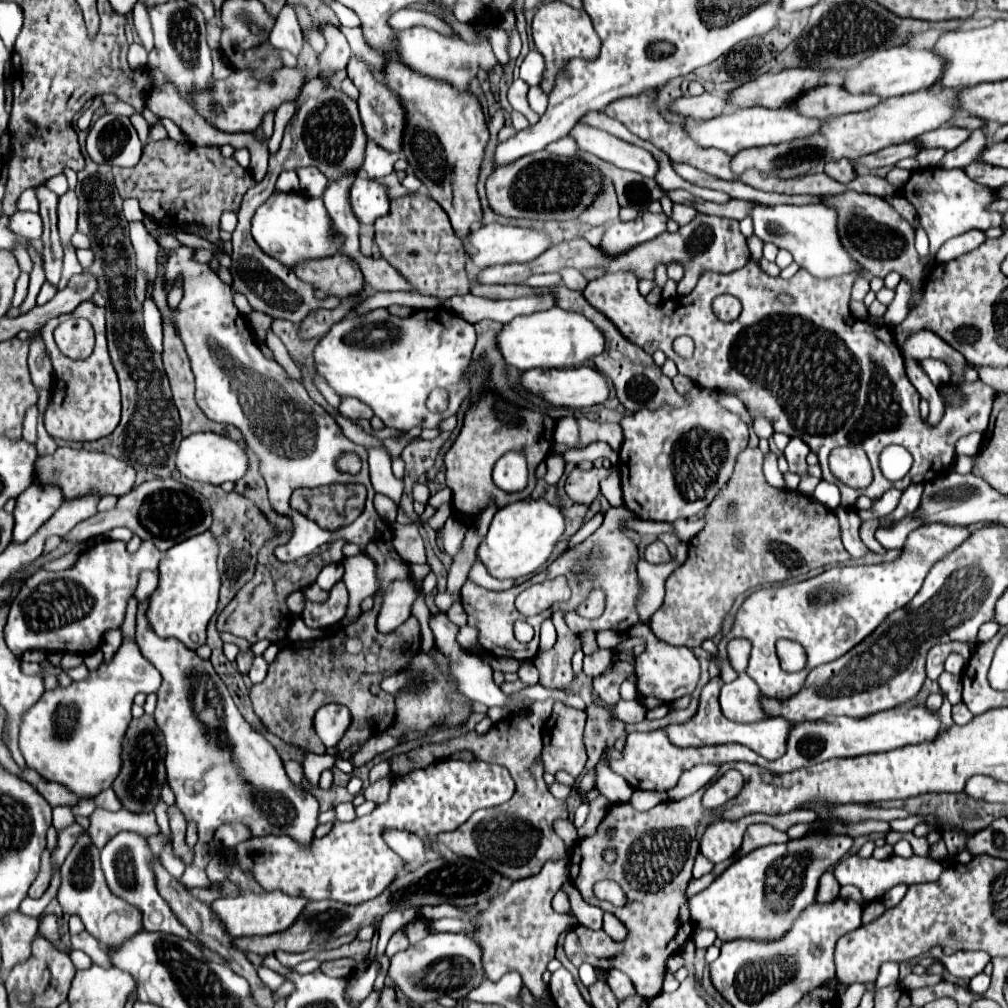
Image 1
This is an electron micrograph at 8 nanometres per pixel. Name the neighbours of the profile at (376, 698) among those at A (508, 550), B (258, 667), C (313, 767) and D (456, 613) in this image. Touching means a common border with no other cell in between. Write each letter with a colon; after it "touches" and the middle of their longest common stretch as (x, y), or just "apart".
A: apart
B: touches (265, 676)
C: touches (315, 753)
D: apart

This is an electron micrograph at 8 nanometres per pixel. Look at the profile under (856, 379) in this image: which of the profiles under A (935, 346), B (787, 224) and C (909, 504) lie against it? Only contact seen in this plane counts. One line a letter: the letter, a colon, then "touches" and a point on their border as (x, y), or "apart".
A: touches (901, 351)
B: touches (827, 278)
C: touches (911, 485)

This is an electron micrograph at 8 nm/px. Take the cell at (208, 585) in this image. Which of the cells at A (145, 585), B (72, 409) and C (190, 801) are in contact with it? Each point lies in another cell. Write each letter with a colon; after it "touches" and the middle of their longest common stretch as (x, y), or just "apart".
A: touches (156, 585)
B: apart
C: touches (161, 636)

